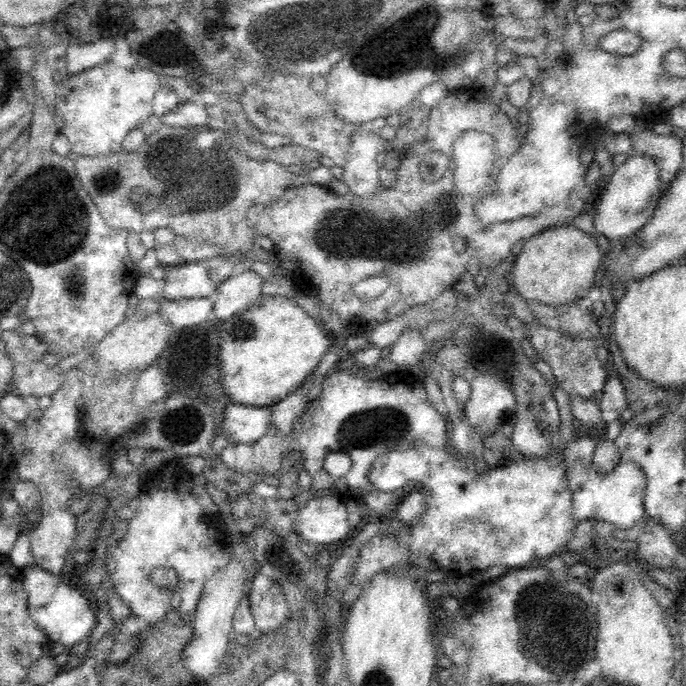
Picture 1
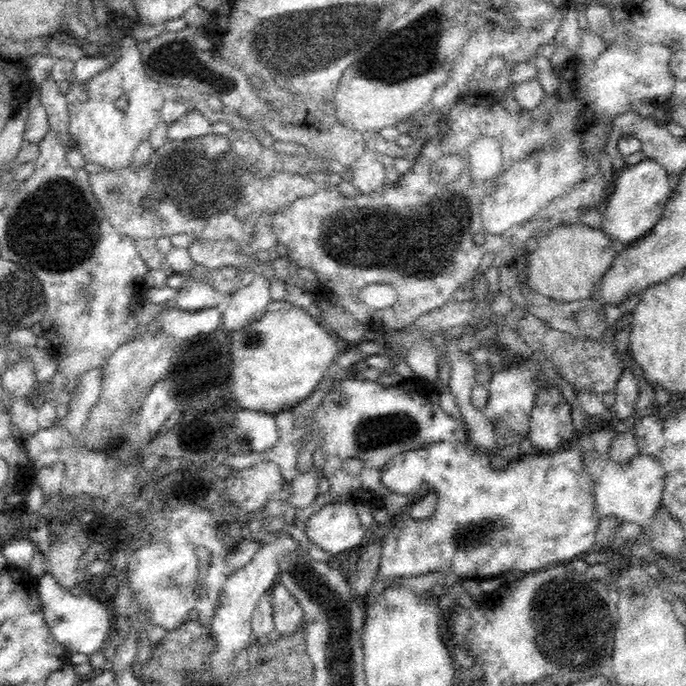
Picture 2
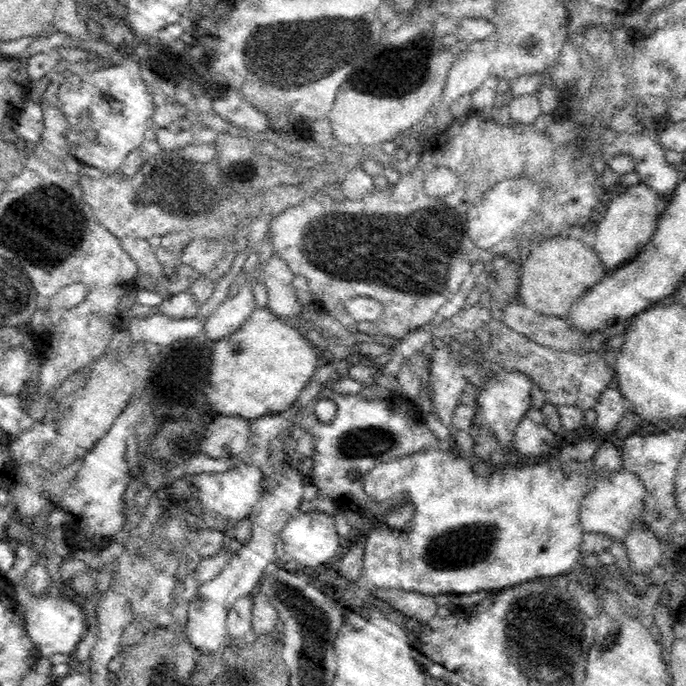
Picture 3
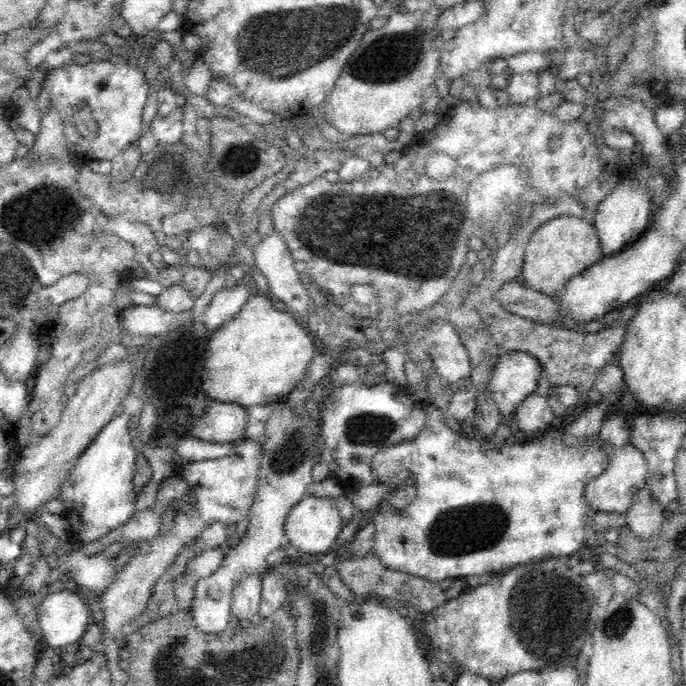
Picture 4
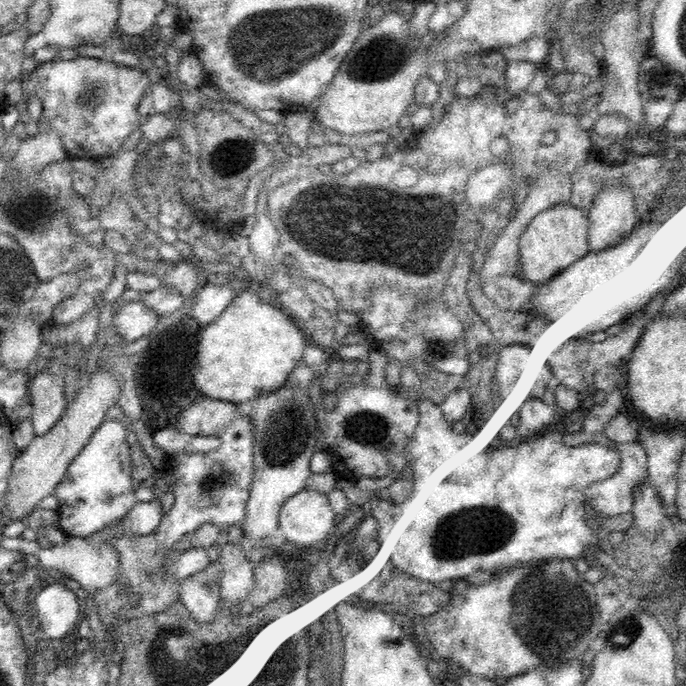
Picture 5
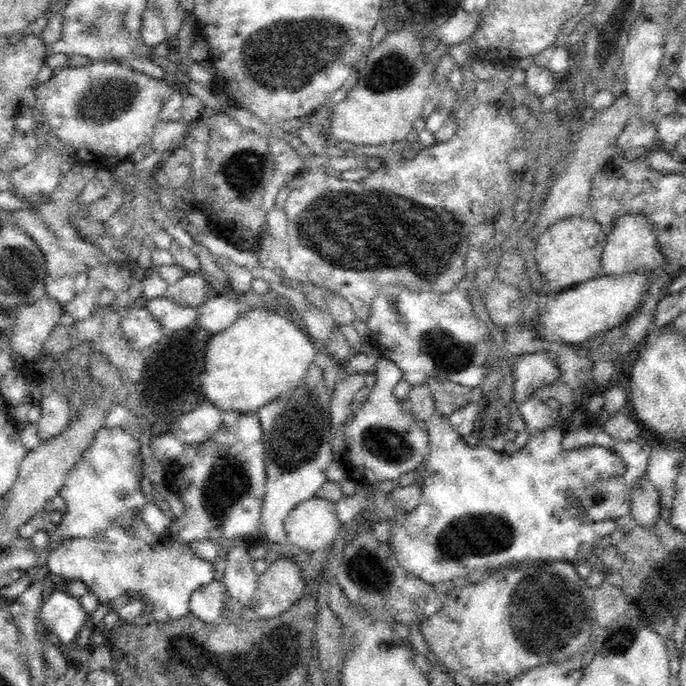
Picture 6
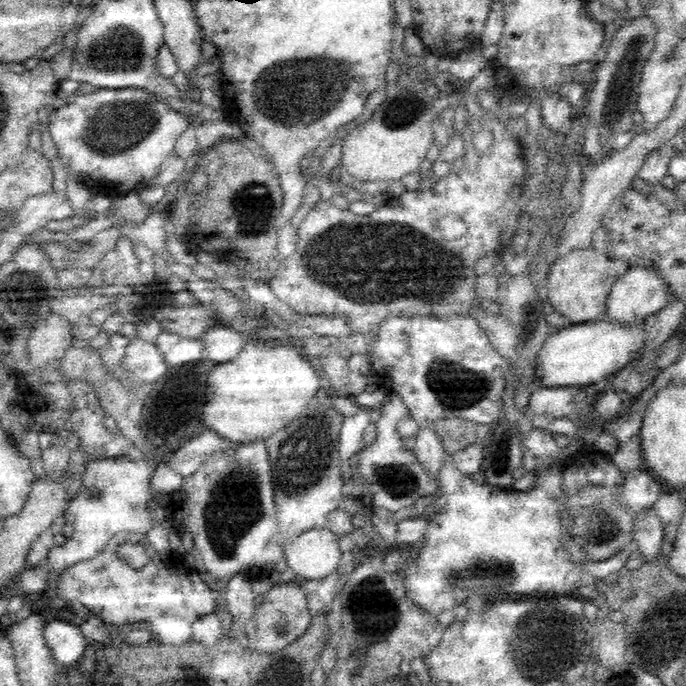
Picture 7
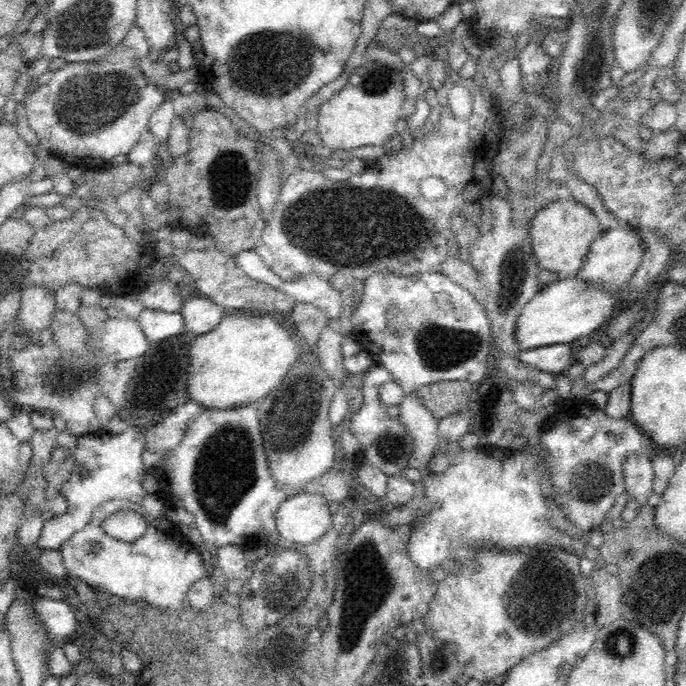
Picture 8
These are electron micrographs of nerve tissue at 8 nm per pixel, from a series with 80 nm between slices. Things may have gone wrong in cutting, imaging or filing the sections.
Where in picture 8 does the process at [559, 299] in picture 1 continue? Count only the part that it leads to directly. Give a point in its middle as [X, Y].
[561, 234]

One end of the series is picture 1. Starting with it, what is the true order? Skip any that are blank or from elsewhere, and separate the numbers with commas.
1, 2, 3, 4, 5, 6, 7, 8

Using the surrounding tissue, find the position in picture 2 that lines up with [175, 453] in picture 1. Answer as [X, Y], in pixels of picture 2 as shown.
[190, 461]

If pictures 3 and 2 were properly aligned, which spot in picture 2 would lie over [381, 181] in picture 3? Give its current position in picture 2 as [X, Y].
[390, 169]

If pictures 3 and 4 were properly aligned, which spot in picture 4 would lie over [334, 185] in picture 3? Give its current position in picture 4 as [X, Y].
[333, 170]

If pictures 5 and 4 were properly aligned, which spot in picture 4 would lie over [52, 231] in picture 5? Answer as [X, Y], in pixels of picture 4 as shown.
[56, 235]

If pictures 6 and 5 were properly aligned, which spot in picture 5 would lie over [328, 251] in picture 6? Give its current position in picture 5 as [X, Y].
[314, 242]

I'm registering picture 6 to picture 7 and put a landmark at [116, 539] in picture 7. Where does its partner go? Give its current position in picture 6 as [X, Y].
[111, 512]

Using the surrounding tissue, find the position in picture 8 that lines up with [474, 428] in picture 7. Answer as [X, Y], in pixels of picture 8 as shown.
[461, 388]

